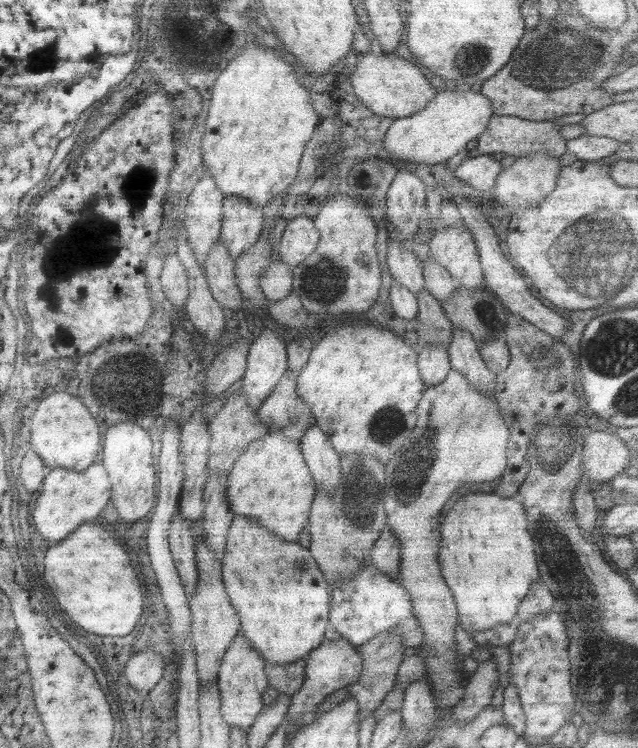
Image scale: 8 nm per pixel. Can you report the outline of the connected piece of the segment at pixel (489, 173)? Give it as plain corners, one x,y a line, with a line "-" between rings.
481,154
462,160
452,169
452,172
455,176
455,184
461,180
486,196
492,190
497,175
501,172
501,164
498,156

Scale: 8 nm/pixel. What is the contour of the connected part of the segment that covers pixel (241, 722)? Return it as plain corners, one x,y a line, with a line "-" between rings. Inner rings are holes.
239,632
231,639
231,643
225,649
215,681
219,691
220,716
230,728
246,732
250,729
253,719
262,710
261,696
268,685
264,674
264,664
265,661
261,659
261,655

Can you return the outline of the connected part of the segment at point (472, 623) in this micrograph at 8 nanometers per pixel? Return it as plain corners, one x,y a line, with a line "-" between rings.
493,492
467,493
445,510
447,514
443,518
443,524
439,526
441,541
437,560
440,574
443,574
443,580
453,598
459,626
469,634
511,621
515,618
519,601
529,591
531,581
540,580
532,535
527,530
528,519
521,506
521,497
518,493
507,499

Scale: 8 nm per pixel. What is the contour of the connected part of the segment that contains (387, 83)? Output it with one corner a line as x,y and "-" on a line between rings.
370,50
363,53
351,75
349,84
357,100
377,116
391,118
403,118
413,114
429,104
429,99
435,95
435,89
431,87
427,77
419,72
418,64
413,60
401,60
401,58
391,58
387,54
372,53

